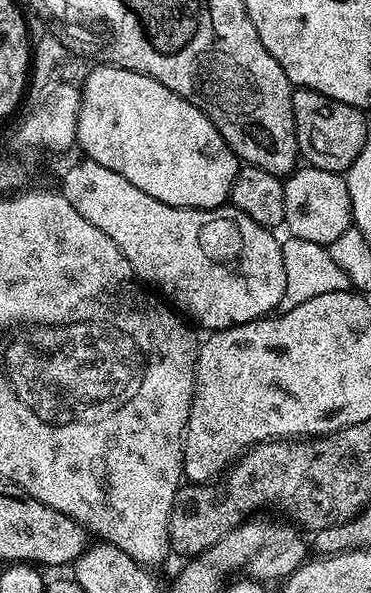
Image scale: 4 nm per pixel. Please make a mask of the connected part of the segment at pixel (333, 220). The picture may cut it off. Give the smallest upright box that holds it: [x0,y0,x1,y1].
[284,170,353,245]

